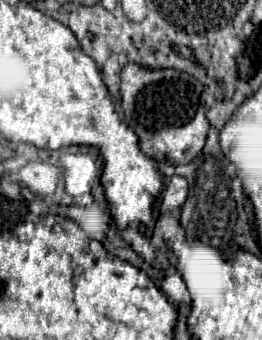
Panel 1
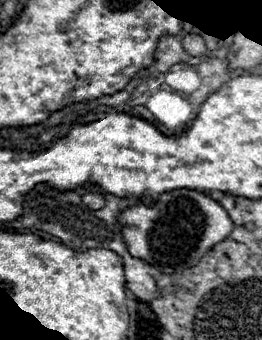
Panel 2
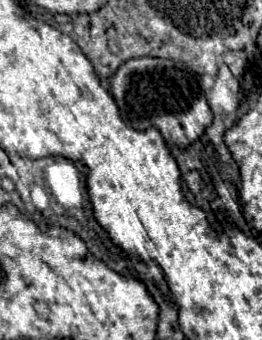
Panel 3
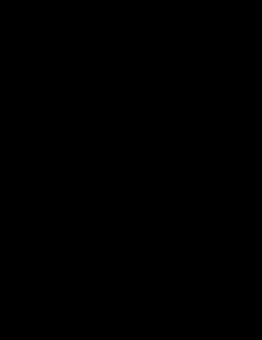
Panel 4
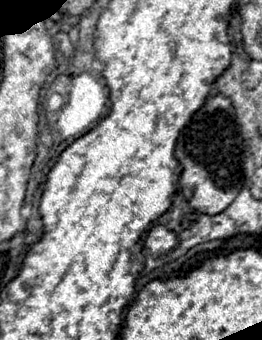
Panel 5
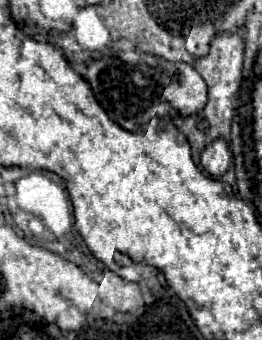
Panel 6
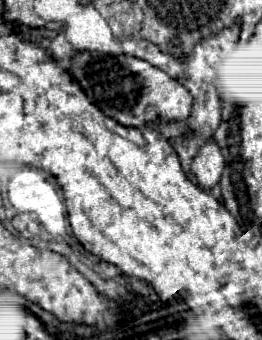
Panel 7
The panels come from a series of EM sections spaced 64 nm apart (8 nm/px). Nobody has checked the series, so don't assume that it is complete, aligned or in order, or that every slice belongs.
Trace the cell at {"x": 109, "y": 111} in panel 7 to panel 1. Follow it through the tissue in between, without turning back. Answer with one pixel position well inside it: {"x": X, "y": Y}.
{"x": 167, "y": 106}

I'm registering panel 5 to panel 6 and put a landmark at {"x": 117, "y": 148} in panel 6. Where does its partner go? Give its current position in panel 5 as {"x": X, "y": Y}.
{"x": 155, "y": 149}

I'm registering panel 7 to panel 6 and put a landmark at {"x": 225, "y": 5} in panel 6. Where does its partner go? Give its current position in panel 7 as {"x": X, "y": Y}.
{"x": 213, "y": 19}

